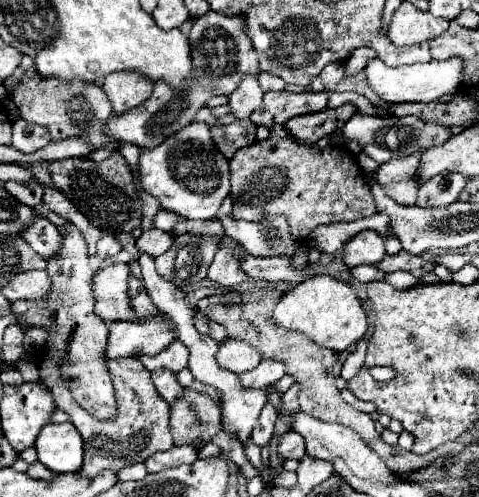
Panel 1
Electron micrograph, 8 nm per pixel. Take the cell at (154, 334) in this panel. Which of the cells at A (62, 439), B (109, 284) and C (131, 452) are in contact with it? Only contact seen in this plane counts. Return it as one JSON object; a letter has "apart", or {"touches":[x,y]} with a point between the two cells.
{"A":"apart","B":{"touches":[123,320]},"C":{"touches":[122,357]}}

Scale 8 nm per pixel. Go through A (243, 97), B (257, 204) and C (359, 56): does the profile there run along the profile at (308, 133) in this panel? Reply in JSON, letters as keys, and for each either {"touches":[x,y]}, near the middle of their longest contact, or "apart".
{"A":"apart","B":{"touches":[294,138]},"C":"apart"}

